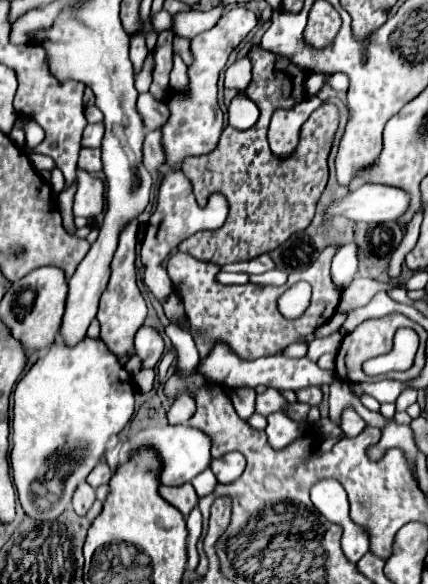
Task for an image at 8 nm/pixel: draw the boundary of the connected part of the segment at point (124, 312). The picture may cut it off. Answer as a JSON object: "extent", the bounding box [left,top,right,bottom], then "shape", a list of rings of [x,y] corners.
{"extent":[96,221,146,357],"shape":[[[132,221],[120,235],[120,243],[118,243],[118,249],[116,249],[112,265],[110,265],[110,269],[112,269],[110,283],[108,283],[108,287],[100,299],[100,309],[96,315],[96,319],[100,323],[100,339],[118,357],[134,355],[134,335],[146,319],[146,301],[144,301],[144,297],[136,285],[136,267],[134,267],[136,231],[138,231],[138,221]]]}

